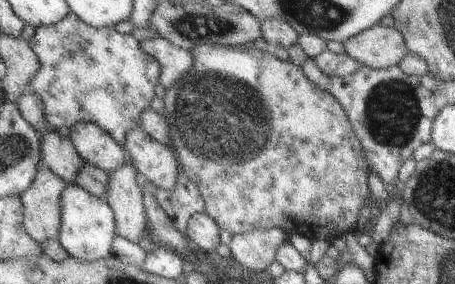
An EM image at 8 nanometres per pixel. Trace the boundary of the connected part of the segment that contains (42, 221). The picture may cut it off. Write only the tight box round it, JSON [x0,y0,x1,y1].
[19,159,67,242]

